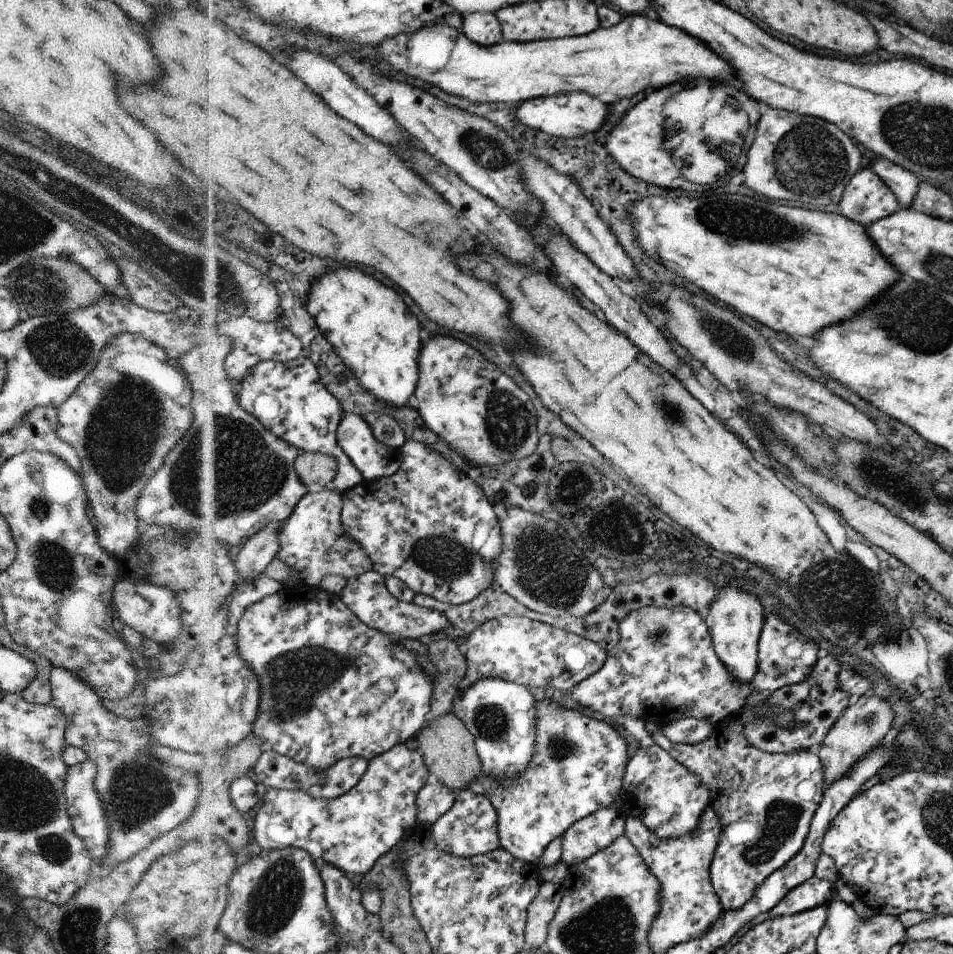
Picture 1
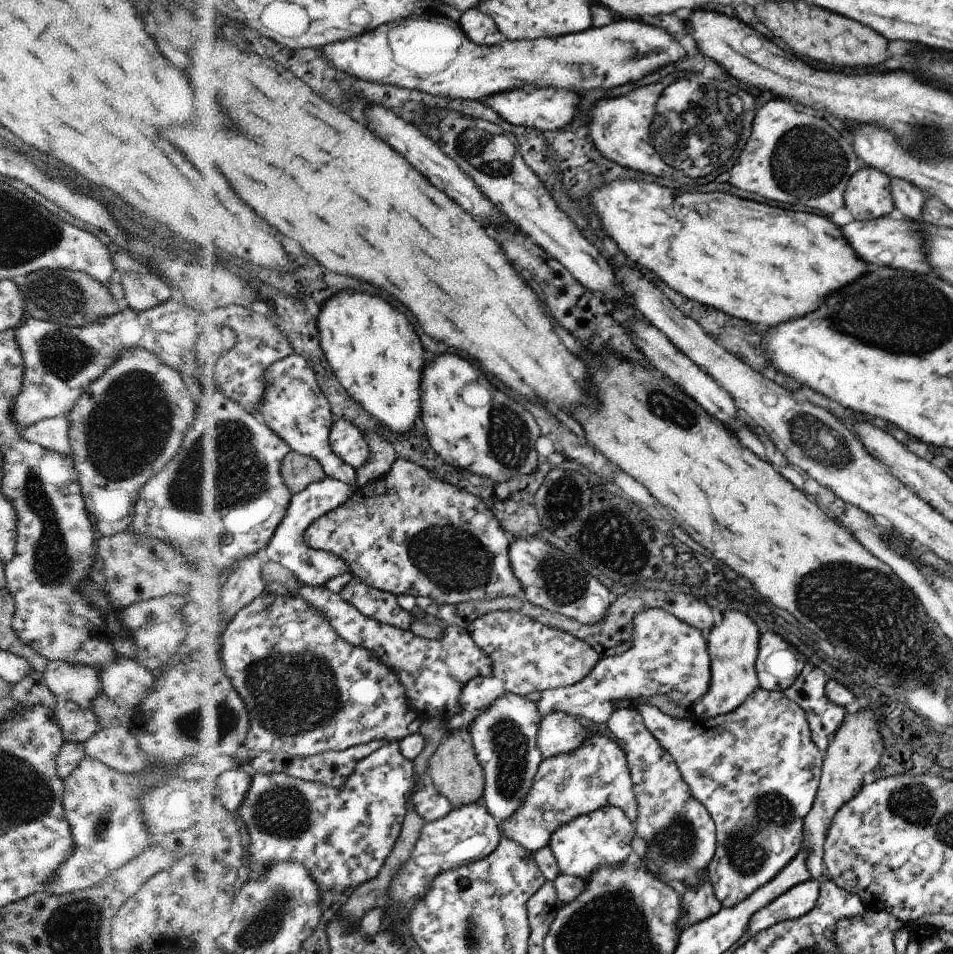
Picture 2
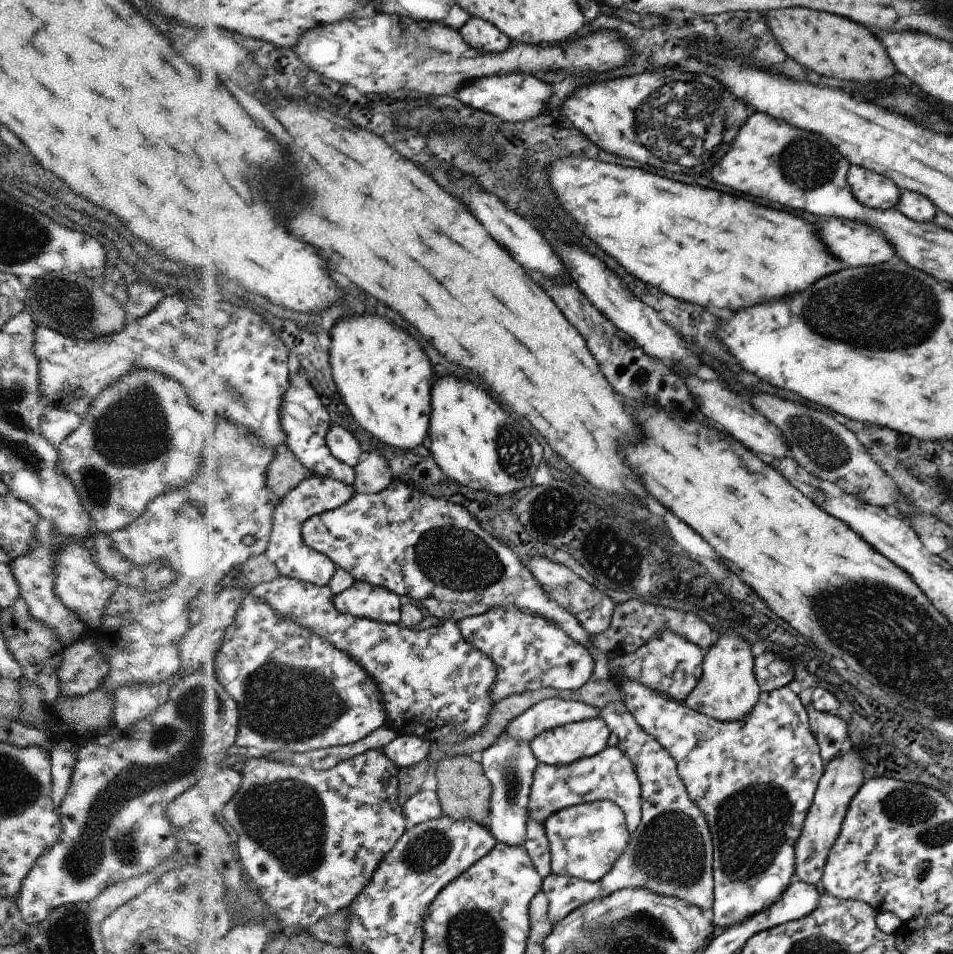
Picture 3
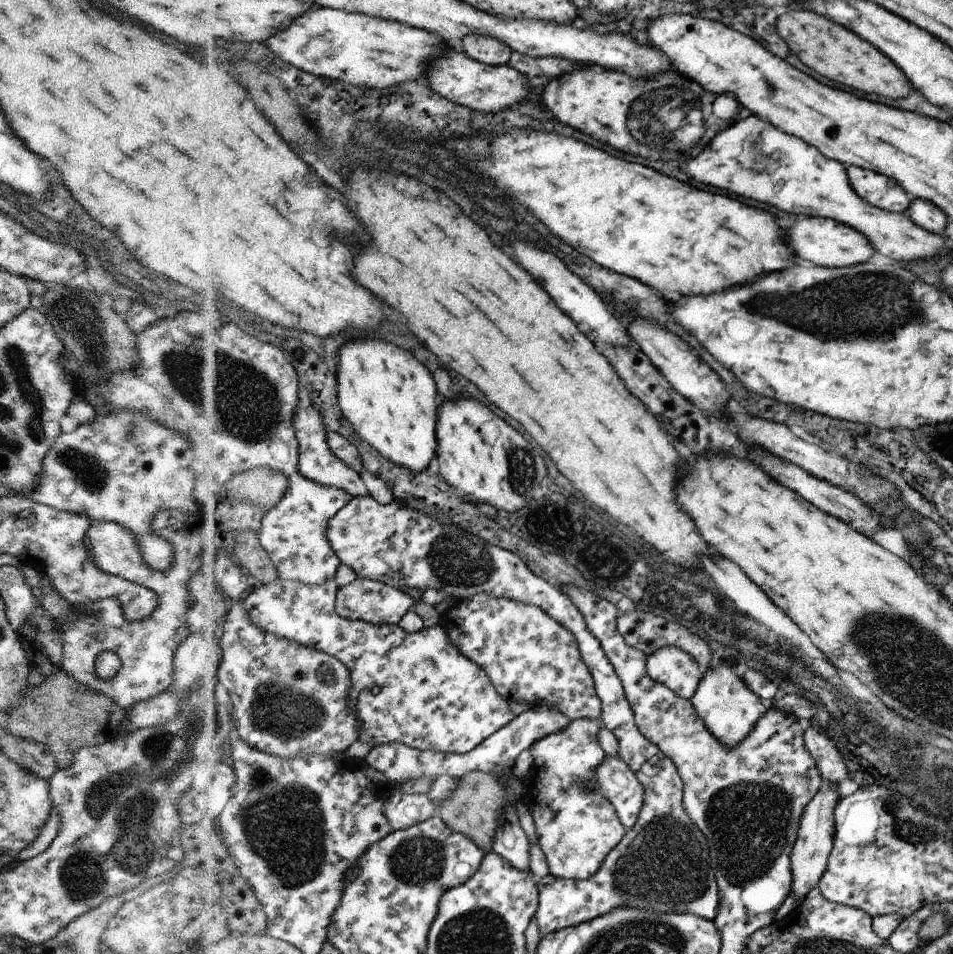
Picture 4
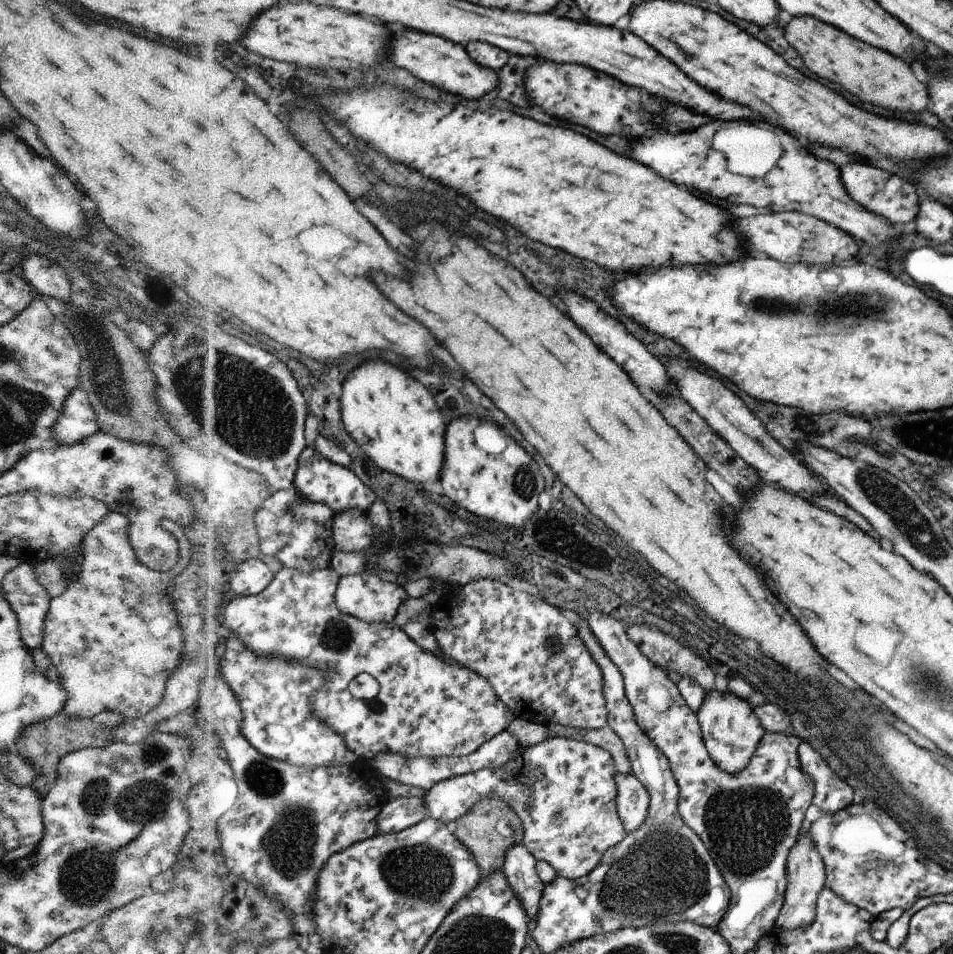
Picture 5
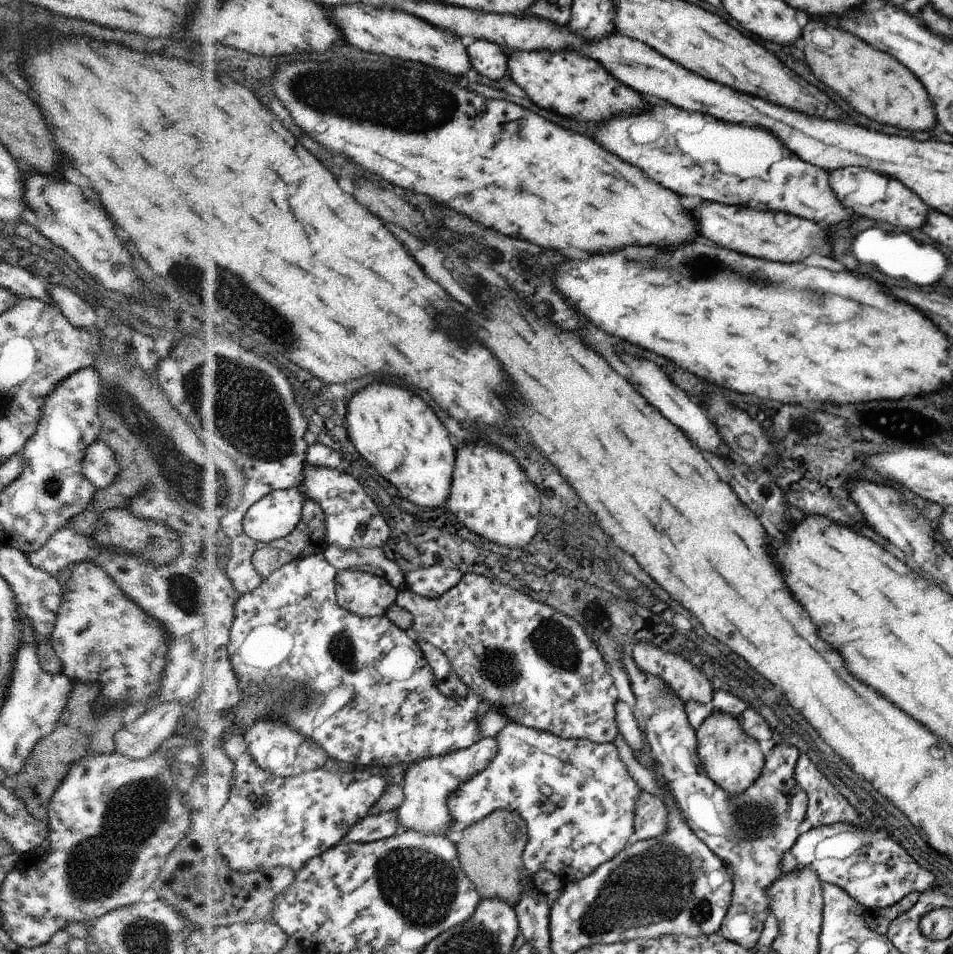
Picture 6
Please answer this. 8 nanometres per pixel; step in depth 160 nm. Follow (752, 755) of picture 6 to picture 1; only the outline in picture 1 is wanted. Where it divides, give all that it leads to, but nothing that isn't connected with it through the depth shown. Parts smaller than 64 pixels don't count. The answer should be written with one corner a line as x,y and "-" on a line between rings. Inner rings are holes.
722,588
704,619
708,620
708,628
712,628
711,639
716,640
715,651
720,652
719,659
741,683
750,683
759,670
758,638
761,638
762,624
765,623
758,596
738,588

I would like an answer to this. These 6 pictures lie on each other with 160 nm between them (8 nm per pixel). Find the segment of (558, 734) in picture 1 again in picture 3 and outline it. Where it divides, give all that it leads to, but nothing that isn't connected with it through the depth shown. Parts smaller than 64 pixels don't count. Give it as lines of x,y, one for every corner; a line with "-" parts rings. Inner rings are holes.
607,747
599,755
578,760
568,766
539,764
530,795
530,819
544,824
564,808
610,801
626,814
627,829
637,831
642,825
642,784
634,762
617,747

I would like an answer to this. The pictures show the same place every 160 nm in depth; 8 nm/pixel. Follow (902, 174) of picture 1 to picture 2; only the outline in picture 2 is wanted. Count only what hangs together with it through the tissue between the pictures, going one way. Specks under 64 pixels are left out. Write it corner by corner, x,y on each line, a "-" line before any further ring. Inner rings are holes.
889,177
895,208
898,208
906,219
918,221
922,219
922,212
926,194
923,189
914,186
909,180

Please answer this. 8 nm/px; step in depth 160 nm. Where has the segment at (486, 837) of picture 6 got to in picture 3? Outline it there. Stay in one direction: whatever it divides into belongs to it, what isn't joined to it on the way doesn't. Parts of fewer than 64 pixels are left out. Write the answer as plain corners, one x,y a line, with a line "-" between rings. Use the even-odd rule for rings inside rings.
452,756
440,761
436,776
439,780
439,796
445,815
452,820
474,820
488,828
491,814
491,796
494,794
490,778
480,762
470,756

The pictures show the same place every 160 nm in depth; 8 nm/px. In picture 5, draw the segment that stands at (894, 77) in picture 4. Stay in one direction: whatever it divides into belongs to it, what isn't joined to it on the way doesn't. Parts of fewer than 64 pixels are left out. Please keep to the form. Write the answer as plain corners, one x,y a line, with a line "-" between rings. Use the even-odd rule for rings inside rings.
806,15
792,17
784,28
785,39
794,47
804,60
804,64
822,80
832,80
842,86
860,102
876,104
888,110
900,112
920,112
928,104
926,86
914,76
910,66
888,52
872,48
846,32
834,28
816,17
-
832,58
832,64
830,64
-
862,90
862,92
860,92

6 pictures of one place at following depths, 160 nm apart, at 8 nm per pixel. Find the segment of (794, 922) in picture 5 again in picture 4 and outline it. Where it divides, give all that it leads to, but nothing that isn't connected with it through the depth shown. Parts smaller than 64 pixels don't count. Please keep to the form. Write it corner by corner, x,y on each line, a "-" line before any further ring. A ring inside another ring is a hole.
826,783
824,789
820,789
814,796
803,814
802,826
798,832
798,842
791,850
791,871
794,882
791,884
791,892
799,897
801,903
806,896
819,886
819,880
827,871
830,851
833,847
835,833
835,814
837,802
841,796
839,786
836,783

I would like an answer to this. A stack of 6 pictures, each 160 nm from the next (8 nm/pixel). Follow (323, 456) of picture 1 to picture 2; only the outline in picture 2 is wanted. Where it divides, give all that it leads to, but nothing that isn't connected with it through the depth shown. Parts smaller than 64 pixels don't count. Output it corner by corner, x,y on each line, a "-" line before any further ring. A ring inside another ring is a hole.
294,450
284,461
283,475
296,495
304,492
311,484
323,482
329,477
320,459

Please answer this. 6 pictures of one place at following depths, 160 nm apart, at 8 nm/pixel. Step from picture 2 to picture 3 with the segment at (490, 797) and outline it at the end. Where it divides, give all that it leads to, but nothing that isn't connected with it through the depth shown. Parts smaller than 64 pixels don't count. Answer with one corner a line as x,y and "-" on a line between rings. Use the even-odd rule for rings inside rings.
503,732
492,746
482,752
480,764
490,778
494,794
491,796
490,832
497,842
523,846
527,841
527,821
530,819
530,795
539,760
531,749
530,742
520,742

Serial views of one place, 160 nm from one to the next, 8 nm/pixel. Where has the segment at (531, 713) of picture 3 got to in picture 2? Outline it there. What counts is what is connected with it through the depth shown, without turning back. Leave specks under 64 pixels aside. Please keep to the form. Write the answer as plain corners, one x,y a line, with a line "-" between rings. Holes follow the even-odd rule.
660,607
640,611
634,620
634,640
630,650
621,655
601,658
598,666
578,683
566,687
556,687
542,691
537,702
542,717
556,711
568,713
570,716
582,716
585,723
594,726
608,722
615,712
614,702
620,700
636,700
636,698
652,698
654,694
666,694
678,705
688,705
691,709
694,702
702,698
711,685
711,660
707,649
707,641
699,628
675,617

